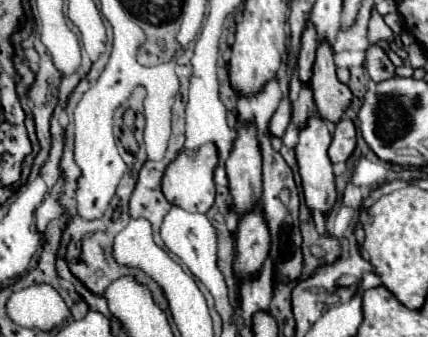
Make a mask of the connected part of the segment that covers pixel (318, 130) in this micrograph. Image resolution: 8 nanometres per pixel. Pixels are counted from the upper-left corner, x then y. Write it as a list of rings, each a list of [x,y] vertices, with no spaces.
[[[319,114],[309,116],[309,120],[305,122],[305,128],[299,130],[299,144],[295,148],[297,154],[297,162],[299,162],[299,172],[303,178],[303,192],[305,192],[305,202],[311,210],[319,210],[319,212],[329,212],[337,194],[335,194],[335,176],[333,176],[333,166],[331,160],[327,156],[327,148],[331,142],[331,134],[329,134],[329,122],[325,118],[321,118]]]

